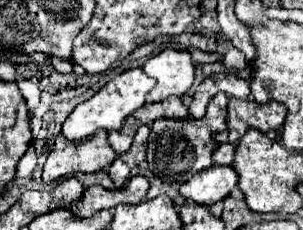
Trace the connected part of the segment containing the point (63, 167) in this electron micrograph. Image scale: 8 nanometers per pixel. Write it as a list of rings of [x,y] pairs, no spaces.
[[[96,131],[88,139],[76,143],[68,141],[64,135],[56,137],[56,143],[44,163],[42,179],[46,183],[68,177],[72,173],[94,173],[106,169],[116,159],[116,151],[108,143],[106,131]]]

